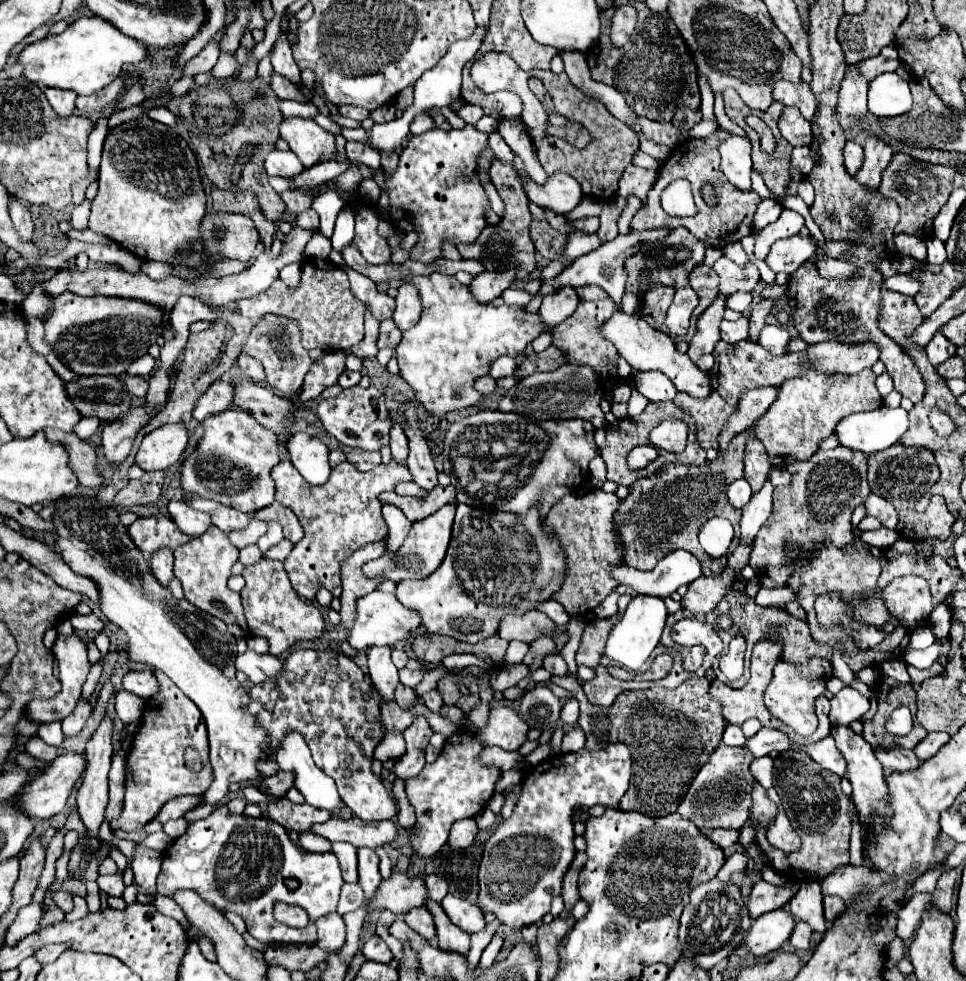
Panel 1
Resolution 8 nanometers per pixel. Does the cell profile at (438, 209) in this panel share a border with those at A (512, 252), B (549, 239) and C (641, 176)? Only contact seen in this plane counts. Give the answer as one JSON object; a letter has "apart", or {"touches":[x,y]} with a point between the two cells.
{"A":{"touches":[474,239]},"B":"apart","C":"apart"}

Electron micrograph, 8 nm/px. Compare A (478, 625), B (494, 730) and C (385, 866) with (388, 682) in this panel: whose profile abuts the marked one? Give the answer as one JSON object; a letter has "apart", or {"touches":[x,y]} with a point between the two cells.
{"A":"apart","B":"apart","C":"apart"}

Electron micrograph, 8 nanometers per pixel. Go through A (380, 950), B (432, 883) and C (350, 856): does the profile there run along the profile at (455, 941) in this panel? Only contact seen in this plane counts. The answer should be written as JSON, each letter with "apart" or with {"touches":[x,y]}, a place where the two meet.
{"A":"apart","B":{"touches":[433,901]},"C":"apart"}

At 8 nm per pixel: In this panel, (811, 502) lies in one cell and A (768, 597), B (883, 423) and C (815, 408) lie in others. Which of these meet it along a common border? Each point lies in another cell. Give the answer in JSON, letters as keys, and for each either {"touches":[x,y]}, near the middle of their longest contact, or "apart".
{"A":{"touches":[773,586]},"B":{"touches":[854,449]},"C":{"touches":[807,458]}}

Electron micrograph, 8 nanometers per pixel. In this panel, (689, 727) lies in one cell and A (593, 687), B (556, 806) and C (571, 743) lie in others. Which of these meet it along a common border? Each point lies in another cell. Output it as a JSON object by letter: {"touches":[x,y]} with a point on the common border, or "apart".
{"A":{"touches":[614,701]},"B":{"touches":[631,761]},"C":{"touches":[584,735]}}

